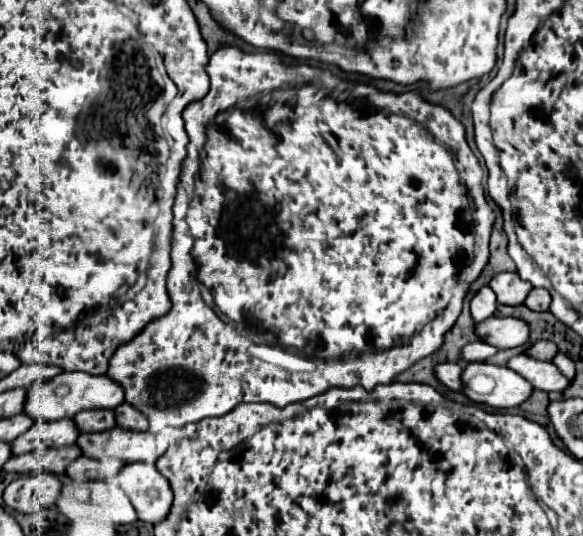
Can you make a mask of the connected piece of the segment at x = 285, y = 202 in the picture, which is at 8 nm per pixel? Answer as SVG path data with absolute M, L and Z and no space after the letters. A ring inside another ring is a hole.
M222 46L210 56L206 72L208 72L210 84L212 84L210 92L204 98L188 104L184 114L182 114L184 122L186 122L186 132L190 141L187 148L187 157L182 164L180 182L178 182L178 194L176 194L174 208L172 208L174 210L172 254L170 254L172 268L168 272L168 294L170 294L170 300L172 300L172 308L170 308L168 314L164 314L160 318L154 318L150 324L146 324L142 334L134 336L128 344L122 344L114 352L114 356L110 358L108 376L112 380L116 380L118 384L122 384L122 388L126 392L126 402L136 406L140 412L144 412L148 416L150 430L152 430L152 424L182 428L188 422L198 422L198 420L208 418L208 416L224 416L224 414L228 414L230 410L234 410L242 402L270 402L270 404L282 408L286 404L302 402L302 400L314 398L318 394L324 394L326 390L336 388L336 386L352 388L352 386L360 384L366 390L372 390L378 384L390 384L398 374L408 370L412 364L416 364L424 356L430 356L432 352L440 350L440 346L444 344L444 334L454 326L458 314L462 312L464 296L468 294L470 284L482 274L482 270L472 270L472 262L466 264L468 254L474 250L474 234L476 234L476 242L478 242L476 250L474 250L474 256L476 258L488 258L490 256L488 240L490 240L492 226L494 226L494 220L496 220L496 212L490 206L486 193L484 193L484 174L479 165L480 162L472 154L472 150L470 150L470 146L466 142L466 130L464 130L462 122L456 120L448 108L440 106L440 104L426 102L422 98L420 90L408 90L408 92L402 92L402 94L384 92L384 90L378 90L378 88L369 83L335 76L330 70L322 70L318 66L286 64L286 62L282 62L280 54L276 54L276 52L244 52L244 50L236 48L236 46ZM464 186L468 188L468 192L474 196L474 202L476 202L474 232L472 232L472 224L470 224L470 218L468 218L468 194L466 194ZM186 224L188 224L190 236L194 238L192 256L190 256L192 240L190 240L190 236L186 232ZM318 254L330 254L330 260L322 260L322 256L318 256ZM194 262L196 262L196 278L198 278L200 284L204 284L212 292L214 304L218 306L218 310L228 320L232 320L234 324L246 328L252 336L256 336L258 342L276 344L275 348L274 345L252 344L250 340L240 336L234 326L222 324L222 320L214 314L214 310L210 306L206 306L204 300L200 298L200 292L198 292L198 286L196 286L196 280L194 280ZM285 348L294 350L294 352L311 359L305 359L305 357L296 354L293 355L293 352Z

